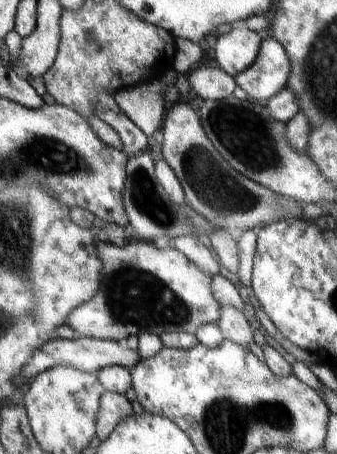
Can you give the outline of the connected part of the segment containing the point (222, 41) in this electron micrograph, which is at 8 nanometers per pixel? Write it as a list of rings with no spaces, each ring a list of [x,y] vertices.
[[[247,27],[220,34],[214,45],[218,66],[232,77],[246,71],[256,60],[263,37]]]

